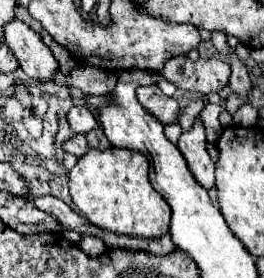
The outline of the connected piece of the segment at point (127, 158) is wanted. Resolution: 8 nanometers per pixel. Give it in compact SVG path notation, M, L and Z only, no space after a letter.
M90 149L68 173L70 195L80 213L96 227L118 235L160 237L170 229L170 207L146 179L146 157L126 149Z

